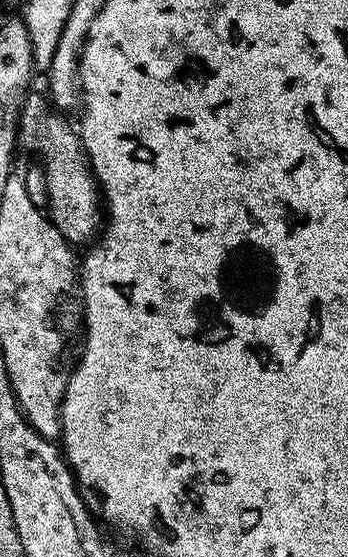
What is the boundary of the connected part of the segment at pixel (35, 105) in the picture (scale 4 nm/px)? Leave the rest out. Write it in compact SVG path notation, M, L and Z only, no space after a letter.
M29 94L20 108L18 143L21 148L24 146L48 162L48 191L52 194L52 200L46 211L52 224L69 244L87 244L97 238L102 227L102 192L73 124L71 127L66 120L51 115L56 113L50 110L49 100L40 95Z

